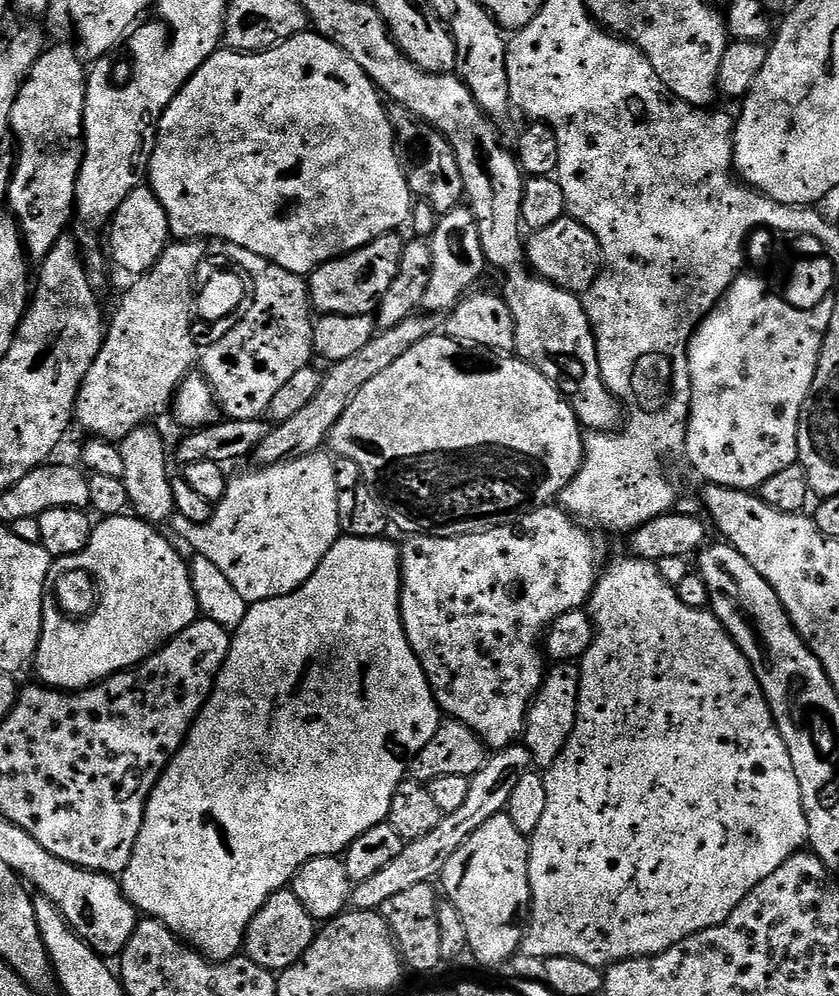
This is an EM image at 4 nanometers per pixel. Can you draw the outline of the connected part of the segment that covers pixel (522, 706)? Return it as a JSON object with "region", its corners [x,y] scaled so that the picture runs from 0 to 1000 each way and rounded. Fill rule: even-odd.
{"region":[[[666,508],[638,510],[631,518],[623,519],[616,526],[620,527],[615,531],[583,528],[577,534],[559,533],[557,536],[540,536],[532,540],[487,537],[483,541],[486,543],[477,550],[477,619],[484,641],[513,685],[526,716],[565,733],[582,753],[605,751],[623,740],[629,712],[633,711],[639,694],[646,689],[651,678],[651,659],[646,654],[646,644],[666,618],[685,610],[695,611],[700,607],[722,566],[720,546],[710,539],[714,537],[688,524]]]}

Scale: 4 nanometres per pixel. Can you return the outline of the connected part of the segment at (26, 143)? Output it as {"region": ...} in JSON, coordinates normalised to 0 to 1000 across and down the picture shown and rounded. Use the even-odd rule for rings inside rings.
{"region":[[[72,44],[61,48],[49,52],[32,69],[33,77],[27,77],[17,110],[12,110],[12,133],[24,144],[24,158],[13,174],[7,205],[23,224],[35,258],[43,263],[51,262],[60,255],[62,248],[77,236],[81,220],[87,220],[91,184],[95,178],[95,164],[100,161],[100,103],[105,89],[103,64],[100,68],[101,61],[89,47],[86,49],[81,44]]]}

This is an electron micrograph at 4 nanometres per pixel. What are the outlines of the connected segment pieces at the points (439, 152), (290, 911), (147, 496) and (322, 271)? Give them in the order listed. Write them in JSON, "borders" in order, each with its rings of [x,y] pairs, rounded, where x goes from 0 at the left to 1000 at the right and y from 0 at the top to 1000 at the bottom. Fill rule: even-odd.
{"borders":[[[[473,104],[462,108],[462,117],[467,132],[472,134],[472,147],[492,198],[497,202],[511,201],[515,204],[511,205],[514,212],[521,215],[549,208],[554,200],[551,171],[546,171],[546,159],[533,139],[521,129],[513,127],[507,120],[499,120],[497,116],[489,114],[489,110]]],[[[346,894],[329,896],[317,906],[317,910],[312,910],[308,918],[303,918],[298,930],[291,936],[288,956],[297,964],[316,972],[318,976],[333,978],[350,966],[355,966],[360,958],[365,958],[365,954],[374,946],[378,935],[378,925],[373,924],[365,910],[355,906],[350,897]]],[[[181,429],[161,430],[150,436],[148,442],[142,443],[141,449],[145,456],[147,483],[156,513],[175,526],[191,528],[194,522],[195,525],[204,523],[210,514],[210,505],[205,491],[206,479],[200,478],[203,454],[195,451],[195,442],[190,432]]],[[[461,233],[412,257],[379,267],[366,278],[367,299],[373,310],[381,317],[443,317],[474,275],[483,244],[483,238],[477,238],[472,233]]]]}

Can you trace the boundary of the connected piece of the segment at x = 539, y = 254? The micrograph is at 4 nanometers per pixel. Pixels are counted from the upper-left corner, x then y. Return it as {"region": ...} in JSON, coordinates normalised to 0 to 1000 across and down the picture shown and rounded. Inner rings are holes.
{"region":[[[673,215],[660,227],[651,231],[634,233],[627,241],[627,260],[629,268],[646,281],[654,281],[676,293],[695,295],[704,289],[718,272],[715,244],[708,235],[694,223],[683,221]]]}

